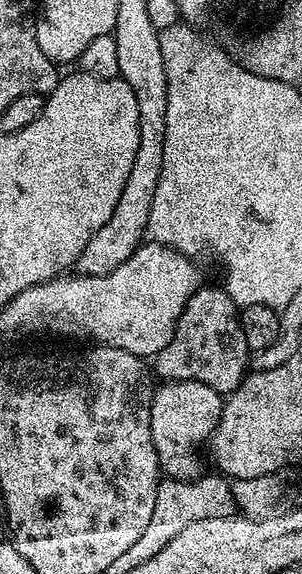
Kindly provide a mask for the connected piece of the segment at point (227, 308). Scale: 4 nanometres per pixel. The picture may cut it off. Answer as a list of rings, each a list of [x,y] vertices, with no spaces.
[[[226,288],[219,289],[200,289],[192,295],[187,304],[187,310],[179,317],[179,322],[175,325],[173,335],[169,339],[169,343],[165,343],[165,347],[153,359],[154,372],[160,373],[163,379],[178,379],[180,381],[193,381],[198,379],[201,383],[205,383],[209,387],[213,387],[218,393],[229,395],[231,392],[243,382],[245,374],[248,372],[247,357],[249,358],[249,350],[245,343],[245,331],[241,331],[241,323],[239,315],[240,306],[232,301],[228,295]]]

